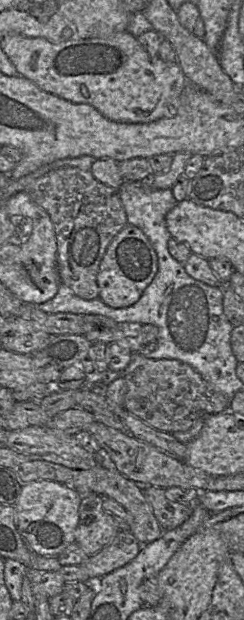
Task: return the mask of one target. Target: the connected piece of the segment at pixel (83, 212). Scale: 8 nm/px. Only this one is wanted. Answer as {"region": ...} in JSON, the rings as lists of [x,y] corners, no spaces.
{"region":[[[61,167],[39,177],[29,193],[34,202],[48,213],[54,225],[57,241],[57,266],[61,283],[70,287],[75,295],[82,299],[98,298],[97,276],[102,258],[110,242],[128,223],[118,188],[101,183],[93,176],[91,170]]]}

